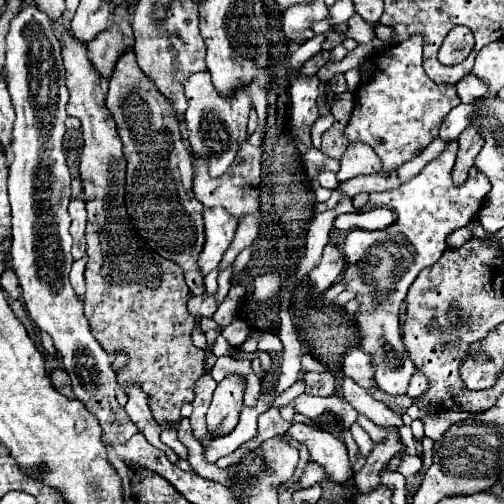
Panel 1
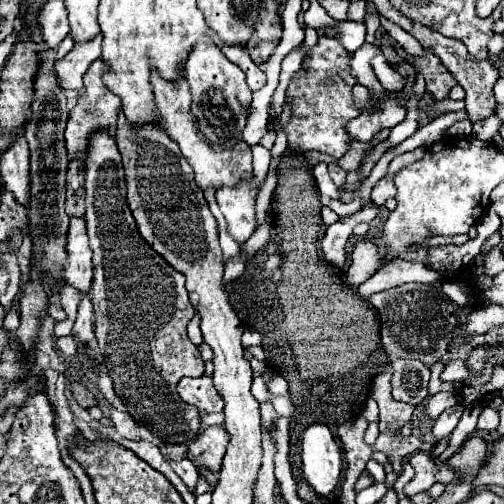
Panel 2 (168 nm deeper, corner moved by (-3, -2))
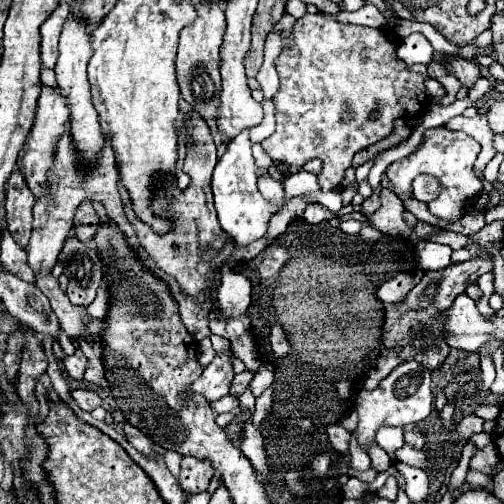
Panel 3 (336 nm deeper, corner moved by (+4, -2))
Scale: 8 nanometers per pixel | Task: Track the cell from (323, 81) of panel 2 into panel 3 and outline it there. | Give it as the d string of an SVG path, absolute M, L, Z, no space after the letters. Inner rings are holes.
M306 13L294 25L294 47L288 47L288 35L284 33L284 49L276 59L276 71L280 75L280 89L273 97L275 104L276 131L262 141L264 151L292 167L292 173L300 171L308 159L322 159L324 167L318 175L322 191L342 189L340 181L344 171L352 165L356 151L380 141L386 137L394 119L398 117L416 117L424 113L428 97L424 93L424 79L428 77L426 65L406 65L398 61L396 43L390 41L382 29L338 23L328 15ZM378 109L376 121L370 119L372 111Z

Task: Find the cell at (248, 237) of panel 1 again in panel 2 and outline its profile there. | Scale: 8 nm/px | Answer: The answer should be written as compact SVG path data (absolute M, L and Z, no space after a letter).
M261 145L253 147L253 173L255 173L257 181L259 181L259 185L263 183L265 173L269 169L269 159L271 159L271 155L269 155L269 151L265 147L261 147Z

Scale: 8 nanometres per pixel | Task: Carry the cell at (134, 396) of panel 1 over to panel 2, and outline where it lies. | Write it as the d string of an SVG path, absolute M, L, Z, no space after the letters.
M183 459L179 463L173 463L173 461L169 461L169 463L177 471L177 475L183 479L183 483L189 487L189 491L195 495L195 487L199 481L199 473L197 473L195 465L191 465L191 461L187 461L187 459Z

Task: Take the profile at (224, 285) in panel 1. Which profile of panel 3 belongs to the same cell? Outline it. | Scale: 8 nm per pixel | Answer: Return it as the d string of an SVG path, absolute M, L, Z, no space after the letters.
M270 175L258 179L258 189L262 197L270 203L282 203L284 201L284 187L280 181L274 181Z

